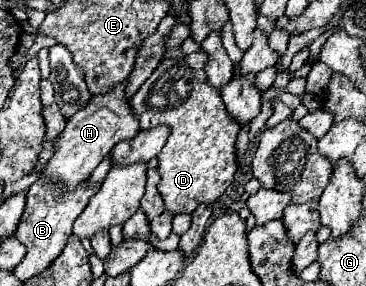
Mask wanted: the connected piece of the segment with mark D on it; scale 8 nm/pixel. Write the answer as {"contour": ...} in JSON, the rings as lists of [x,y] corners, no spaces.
{"contour":[[[206,52],[194,54],[168,54],[152,76],[132,96],[132,110],[140,118],[140,128],[166,124],[172,128],[172,136],[158,154],[158,172],[162,176],[158,190],[166,208],[172,214],[194,212],[198,204],[212,204],[232,184],[238,160],[236,160],[236,136],[240,124],[232,120],[224,108],[220,92],[206,82],[204,64]]]}

